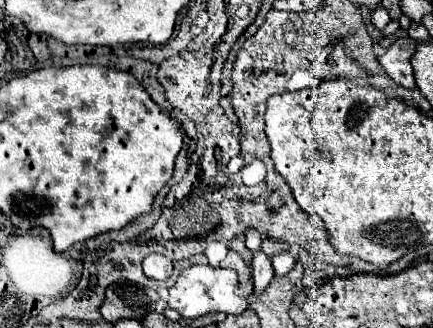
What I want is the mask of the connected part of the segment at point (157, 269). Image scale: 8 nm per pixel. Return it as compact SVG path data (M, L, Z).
M151 254L143 260L143 272L153 280L167 280L173 274L173 262L161 254Z

